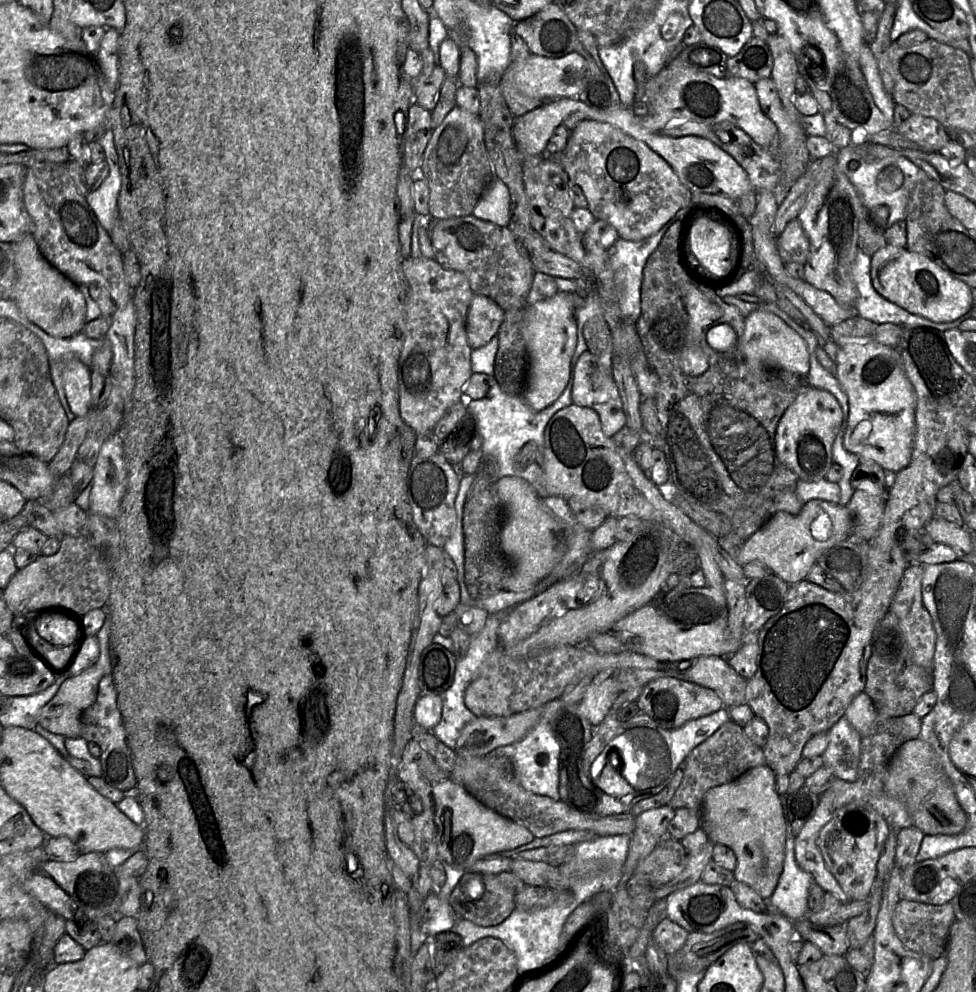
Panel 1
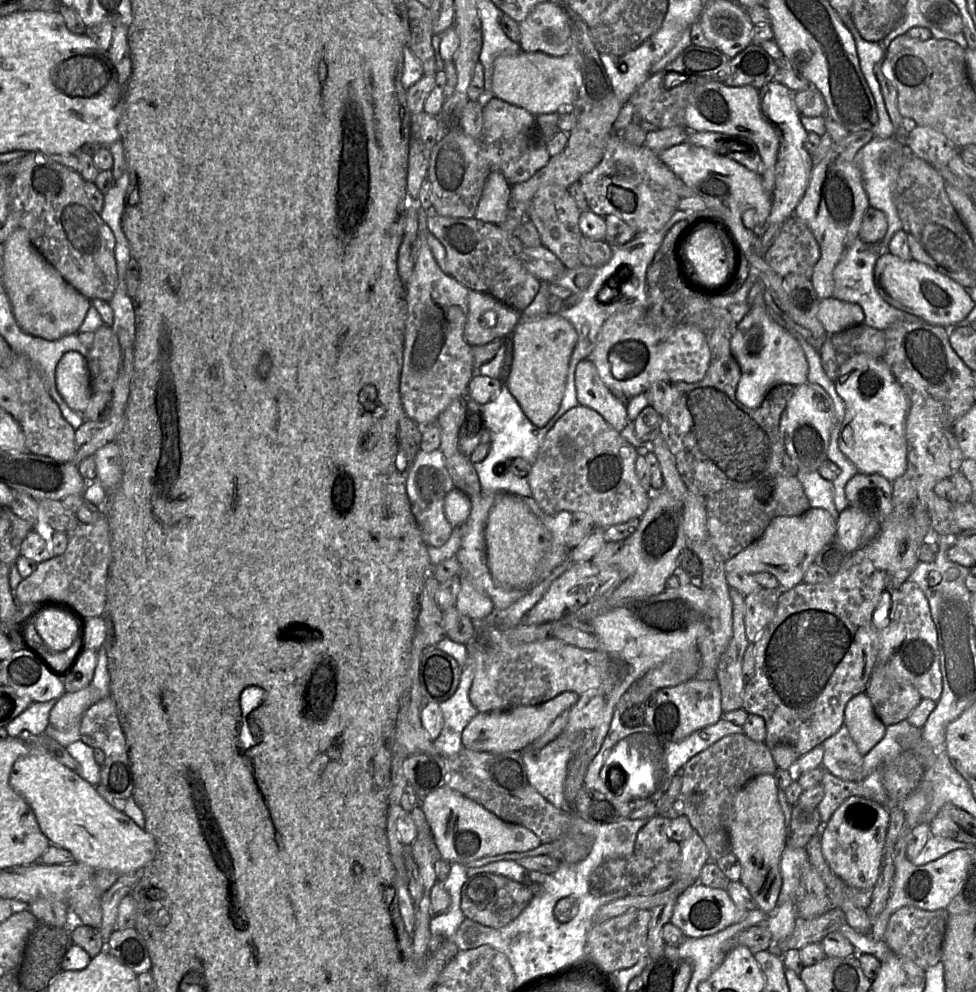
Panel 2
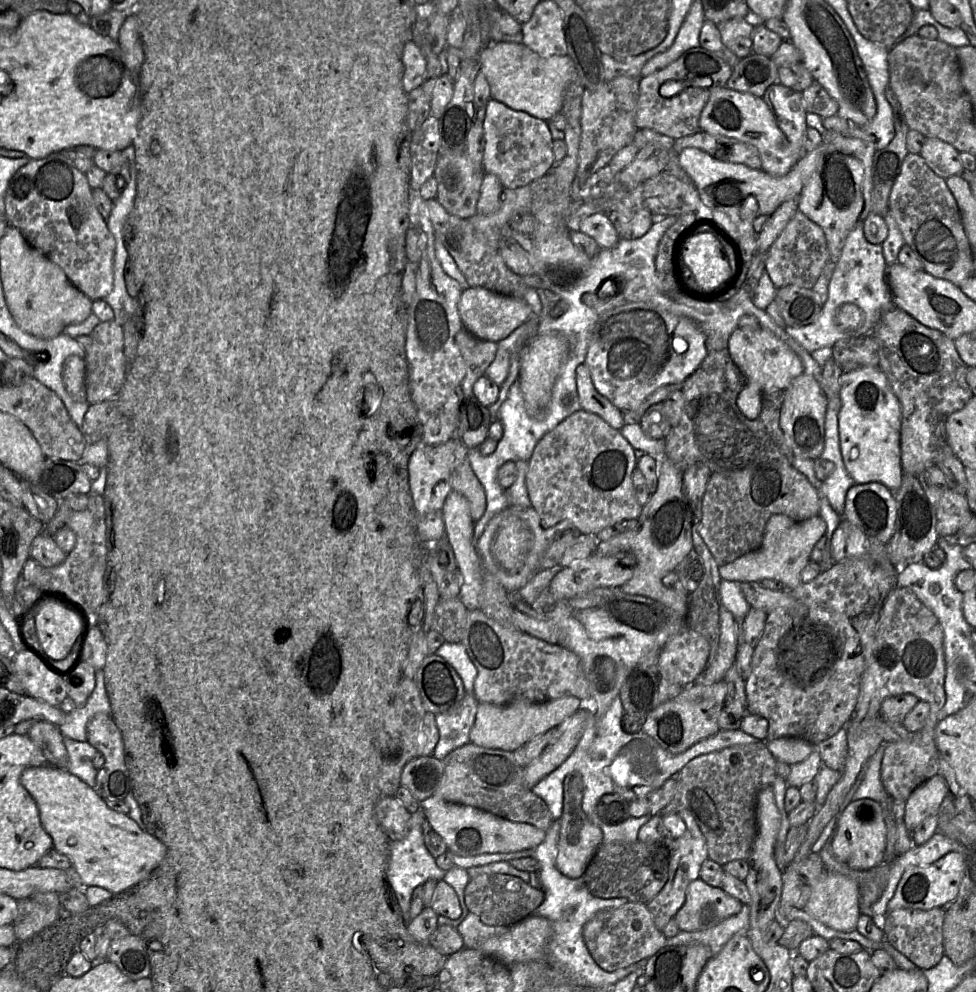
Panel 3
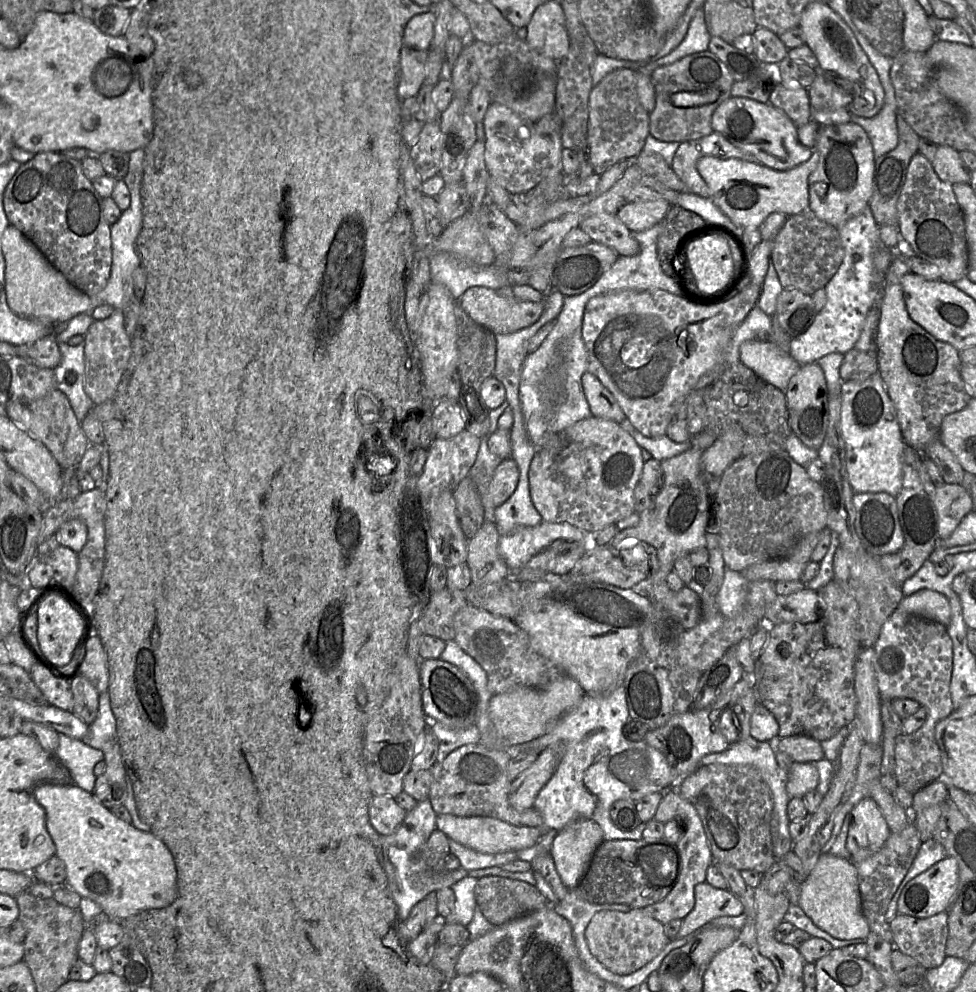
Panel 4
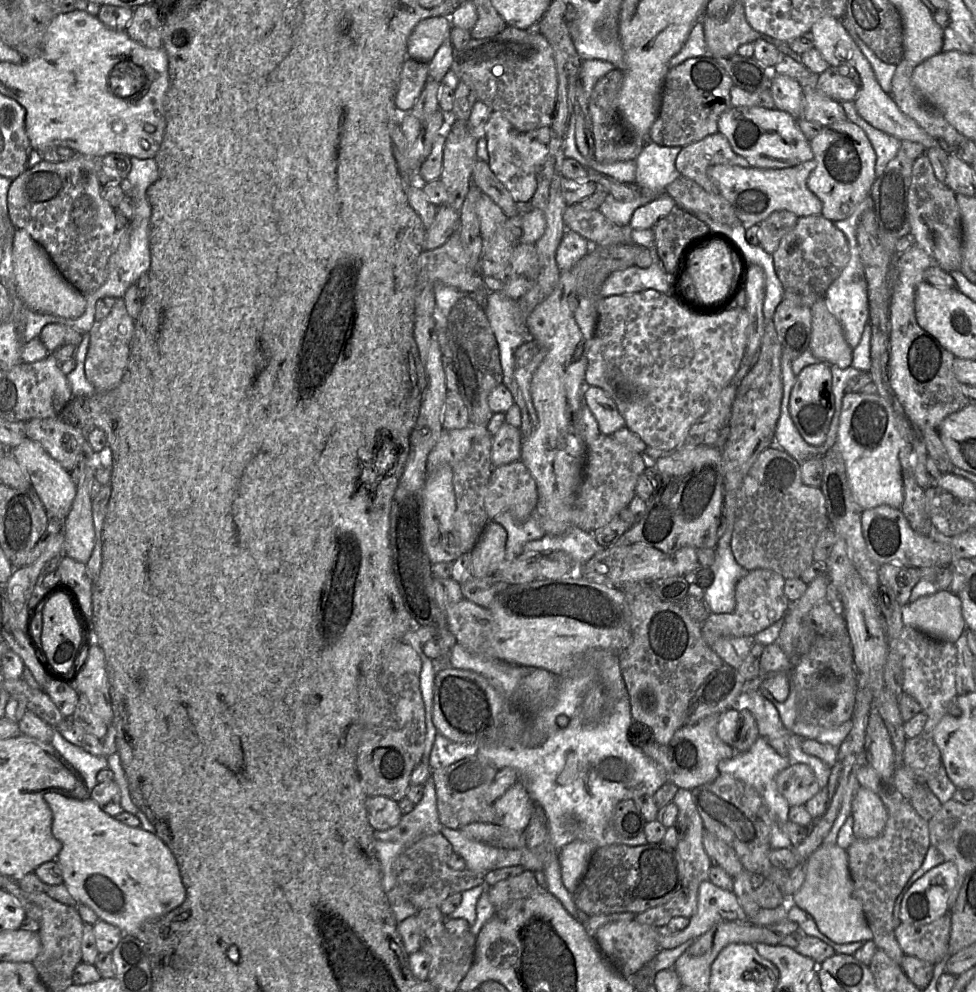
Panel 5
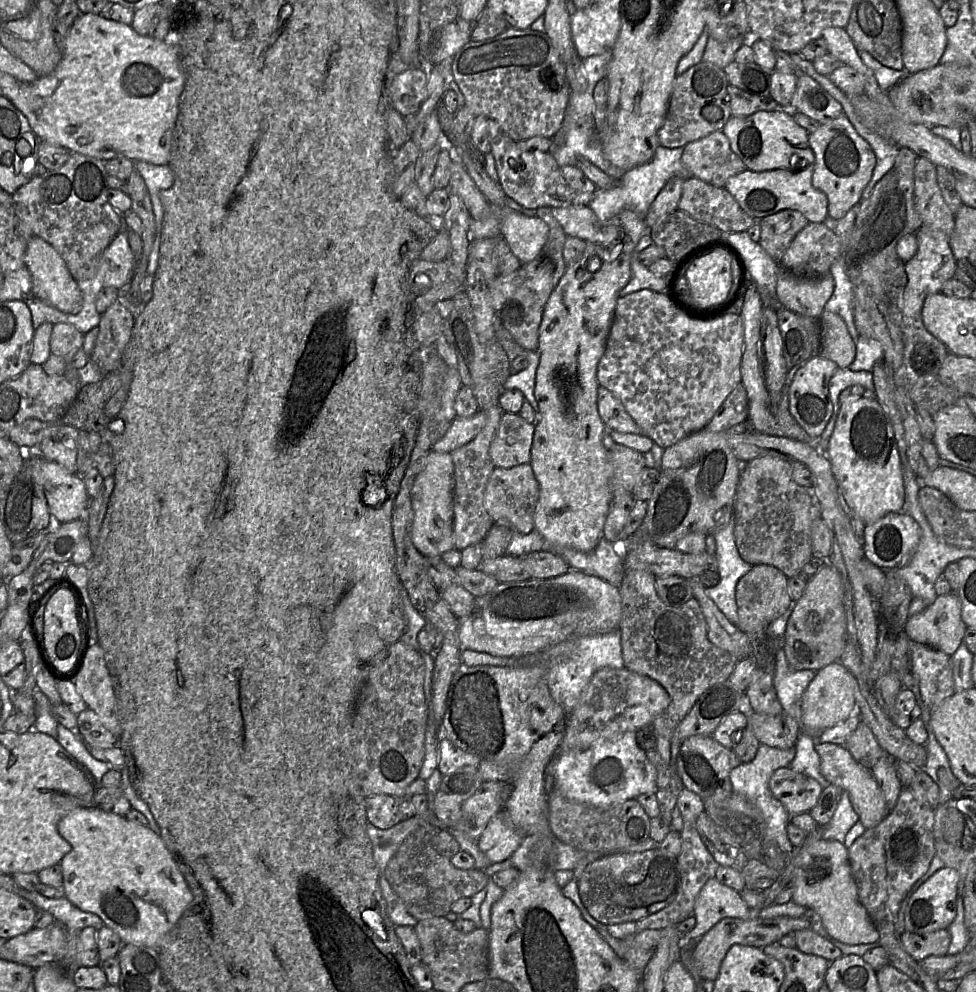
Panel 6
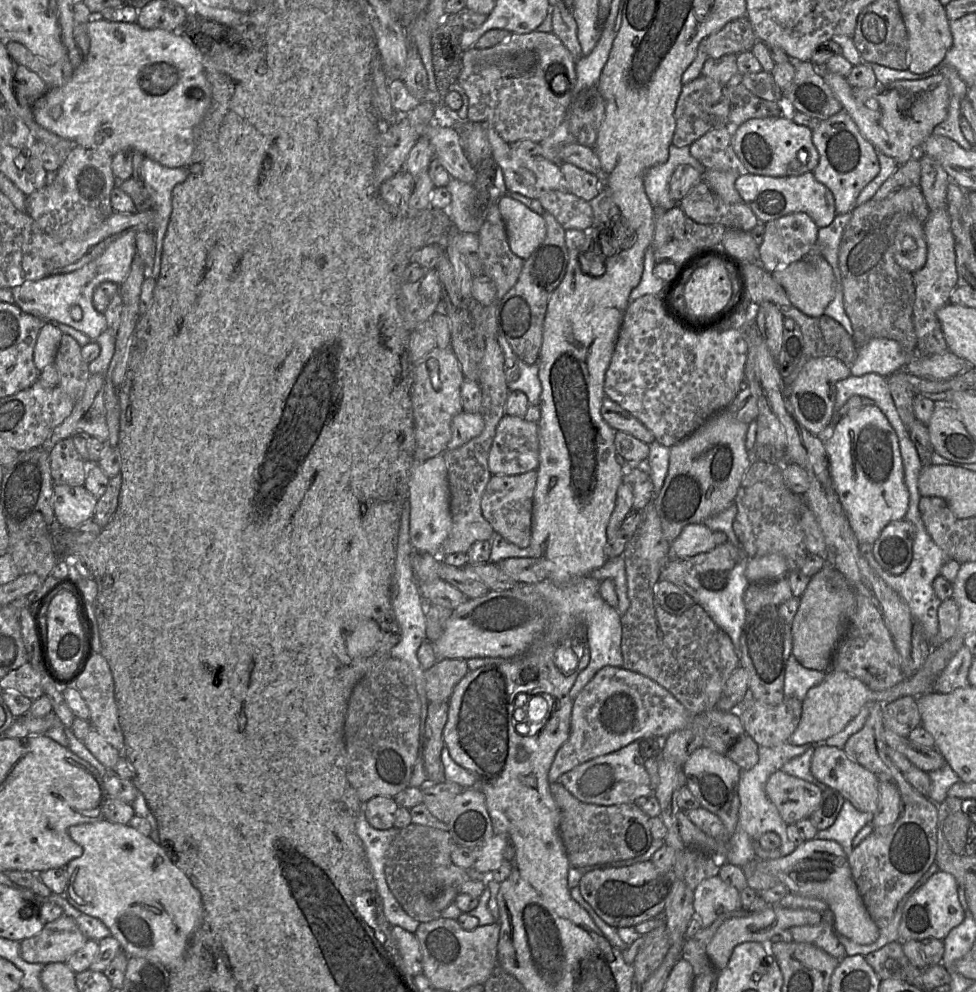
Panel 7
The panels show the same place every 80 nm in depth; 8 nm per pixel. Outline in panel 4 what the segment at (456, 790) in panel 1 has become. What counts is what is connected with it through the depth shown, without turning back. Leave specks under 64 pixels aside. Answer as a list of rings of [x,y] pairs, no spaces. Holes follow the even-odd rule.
[[[440,814],[436,818],[437,829],[452,839],[472,850],[496,854],[509,851],[520,851],[533,847],[541,839],[544,831],[539,827],[515,826],[505,821],[484,817],[462,817],[452,814]]]

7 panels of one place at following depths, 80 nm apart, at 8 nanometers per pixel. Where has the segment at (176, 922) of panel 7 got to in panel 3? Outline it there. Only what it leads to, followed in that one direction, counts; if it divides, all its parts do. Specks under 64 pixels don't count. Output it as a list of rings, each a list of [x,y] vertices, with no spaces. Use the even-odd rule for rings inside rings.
[[[29,767],[22,772],[20,781],[37,804],[42,827],[51,837],[53,848],[71,860],[83,887],[100,886],[113,894],[123,892],[146,880],[165,858],[166,846],[158,838],[141,830],[128,815],[111,810],[92,787],[66,769]]]

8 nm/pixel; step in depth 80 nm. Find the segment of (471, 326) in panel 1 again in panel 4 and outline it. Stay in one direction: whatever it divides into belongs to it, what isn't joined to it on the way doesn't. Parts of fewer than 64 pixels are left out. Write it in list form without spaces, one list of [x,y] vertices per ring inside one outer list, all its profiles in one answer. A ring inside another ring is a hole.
[[[482,286],[467,289],[457,303],[472,320],[494,335],[513,333],[532,325],[544,308],[544,302],[505,297]]]

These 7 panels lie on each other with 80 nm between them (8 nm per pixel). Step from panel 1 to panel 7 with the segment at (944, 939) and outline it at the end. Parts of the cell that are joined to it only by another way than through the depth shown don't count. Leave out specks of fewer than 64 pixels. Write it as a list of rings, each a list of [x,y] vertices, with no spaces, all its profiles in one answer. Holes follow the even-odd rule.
[[[927,938],[901,942],[906,956],[917,968],[924,970],[941,964],[945,952],[944,940]]]

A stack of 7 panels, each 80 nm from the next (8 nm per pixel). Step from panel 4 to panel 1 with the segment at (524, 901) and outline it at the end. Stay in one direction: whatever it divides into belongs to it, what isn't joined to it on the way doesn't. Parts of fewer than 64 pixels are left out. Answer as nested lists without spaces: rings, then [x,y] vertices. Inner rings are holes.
[[[465,872],[454,887],[449,897],[449,903],[458,918],[469,920],[479,926],[495,926],[505,921],[515,910],[515,895],[517,892],[520,892],[525,885],[526,884],[512,872],[502,872],[497,875],[492,873]]]

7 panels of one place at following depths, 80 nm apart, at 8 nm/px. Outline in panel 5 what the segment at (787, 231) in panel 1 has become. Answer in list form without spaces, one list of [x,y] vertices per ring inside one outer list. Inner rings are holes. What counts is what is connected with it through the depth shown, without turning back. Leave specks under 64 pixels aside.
[[[821,214],[810,215],[799,217],[795,227],[782,238],[773,258],[777,276],[786,291],[824,295],[847,265],[850,250],[846,236],[833,221]]]

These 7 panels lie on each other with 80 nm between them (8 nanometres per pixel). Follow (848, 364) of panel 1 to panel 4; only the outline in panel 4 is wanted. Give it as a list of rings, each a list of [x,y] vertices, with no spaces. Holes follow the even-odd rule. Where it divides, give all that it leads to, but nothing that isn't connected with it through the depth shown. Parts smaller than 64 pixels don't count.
[[[879,373],[863,381],[842,382],[840,429],[845,443],[846,471],[854,492],[886,492],[896,497],[902,488],[902,457],[906,444]]]

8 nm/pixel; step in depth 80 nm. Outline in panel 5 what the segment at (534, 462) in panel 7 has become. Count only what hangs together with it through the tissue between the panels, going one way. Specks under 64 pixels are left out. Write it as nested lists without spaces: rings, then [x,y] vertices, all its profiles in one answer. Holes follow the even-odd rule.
[[[503,422],[493,435],[491,462],[494,467],[521,459],[523,437],[518,427]]]

